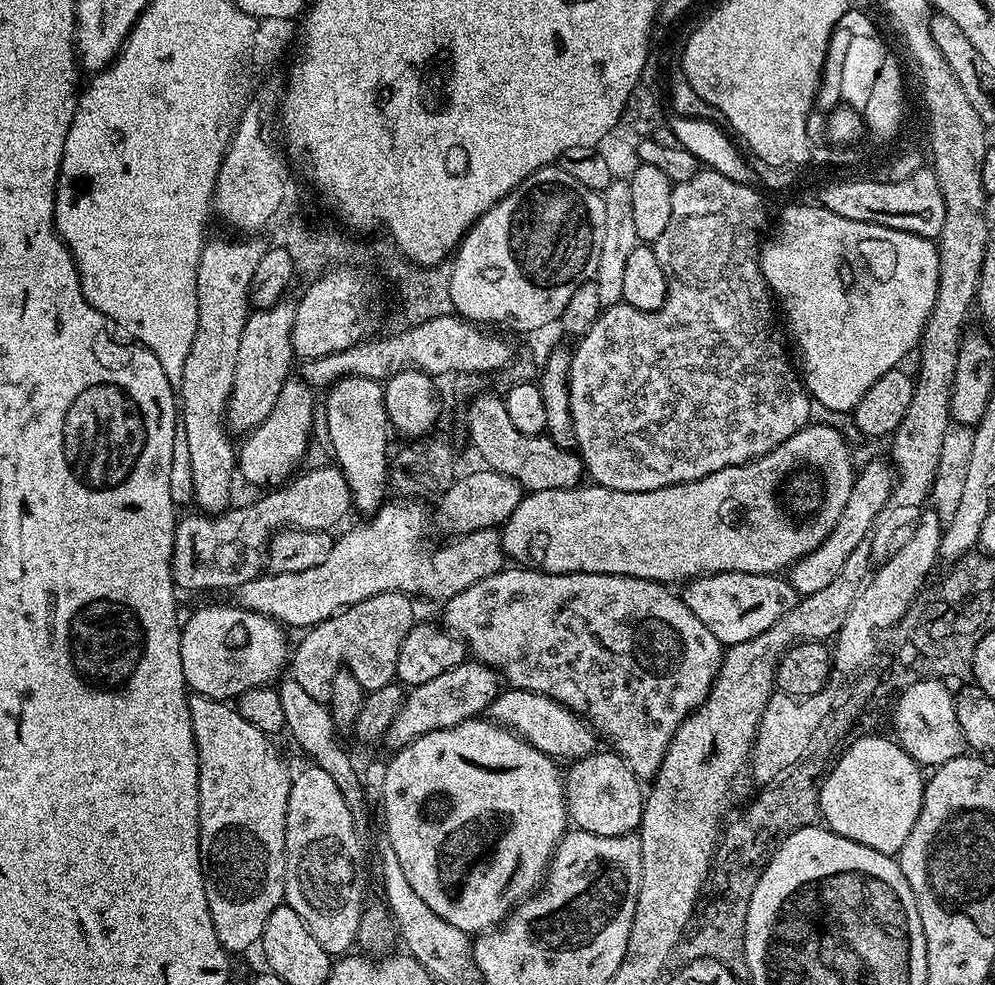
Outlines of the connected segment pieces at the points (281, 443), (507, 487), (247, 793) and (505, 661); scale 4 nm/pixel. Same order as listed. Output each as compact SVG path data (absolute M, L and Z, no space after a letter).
M288 378L285 381L266 420L249 431L243 437L245 440L238 444L239 479L241 476L246 483L267 489L283 485L297 471L296 463L303 458L308 448L308 435L312 432L312 396L313 389L303 380Z
M489 468L457 477L439 497L438 520L446 530L464 535L476 529L491 528L504 523L526 495L514 478Z
M209 696L188 697L188 713L190 714L190 726L196 743L196 754L200 769L198 770L198 818L200 819L200 873L204 876L204 889L206 890L206 902L210 906L210 918L214 922L214 934L218 934L218 942L230 954L244 952L248 947L259 945L260 935L266 926L266 918L277 906L285 903L284 899L284 867L286 866L286 802L290 798L290 786L293 773L288 772L282 757L276 753L276 748L271 744L269 733L258 730L258 726L250 726L242 714L238 714L231 703L215 700Z
M506 566L501 572L490 574L490 578L482 578L482 582L474 582L474 586L466 586L466 590L443 601L442 624L449 632L464 641L471 659L472 656L476 659L473 661L479 662L485 668L493 668L502 677L505 685L530 690L534 694L546 694L554 698L554 702L564 704L573 712L583 716L593 732L603 739L605 736L612 743L609 744L611 751L628 763L628 768L637 778L651 778L662 766L664 751L676 733L676 728L689 712L695 712L700 707L700 703L708 697L708 691L716 681L720 662L725 654L725 649L718 642L718 638L714 638L714 634L710 634L710 630L706 630L706 626L702 626L702 622L694 618L694 614L684 605L679 595L671 590L673 589L667 583L634 576L582 572L548 573L527 566Z

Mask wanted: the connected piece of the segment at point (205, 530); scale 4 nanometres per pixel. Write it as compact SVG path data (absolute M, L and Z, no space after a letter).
M312 468L293 475L283 486L269 491L255 504L242 508L231 507L224 513L184 515L177 521L175 540L171 554L171 576L177 589L184 590L234 590L239 585L252 581L264 570L266 545L273 534L286 527L306 529L308 531L327 531L351 511L352 498L350 486L340 469Z

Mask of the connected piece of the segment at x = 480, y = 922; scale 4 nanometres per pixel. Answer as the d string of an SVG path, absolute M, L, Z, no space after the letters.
M473 718L446 730L422 734L422 738L410 742L393 756L396 757L387 761L382 806L384 828L388 831L386 842L394 846L402 874L414 886L414 894L438 918L446 918L450 926L458 926L458 930L467 934L489 931L510 911L510 904L500 899L515 878L520 863L528 860L532 872L543 869L569 827L561 765L488 718Z

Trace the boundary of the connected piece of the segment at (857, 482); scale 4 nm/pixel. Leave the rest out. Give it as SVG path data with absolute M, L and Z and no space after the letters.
M872 460L861 472L859 469L855 473L850 498L846 502L838 522L832 527L832 533L813 552L808 552L802 559L796 560L790 565L790 579L794 590L800 596L809 596L814 594L814 590L823 590L838 575L838 570L842 570L842 566L846 562L846 558L850 558L854 546L858 546L858 542L862 542L862 538L871 533L872 524L882 510L886 498L890 498L894 483L893 469L885 461L884 464L880 460Z

